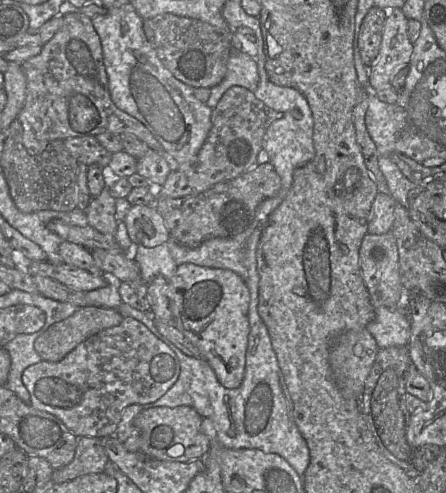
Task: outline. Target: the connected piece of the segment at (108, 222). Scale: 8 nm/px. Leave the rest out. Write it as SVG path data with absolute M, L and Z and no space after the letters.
M106 186L102 192L91 198L86 209L88 225L104 234L114 235L118 221L115 218L115 198Z

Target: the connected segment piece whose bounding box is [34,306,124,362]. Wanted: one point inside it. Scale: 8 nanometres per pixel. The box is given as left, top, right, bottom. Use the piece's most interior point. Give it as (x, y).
(60, 338)

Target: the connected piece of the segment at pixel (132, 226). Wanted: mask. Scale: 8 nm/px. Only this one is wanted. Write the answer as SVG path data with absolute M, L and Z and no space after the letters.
M133 205L123 219L131 241L153 248L166 243L170 234L165 221L153 205Z

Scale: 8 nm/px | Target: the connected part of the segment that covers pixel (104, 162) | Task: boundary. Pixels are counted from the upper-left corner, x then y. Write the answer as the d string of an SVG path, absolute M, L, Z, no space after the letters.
M95 136L68 138L64 140L64 145L78 162L88 166L97 164L106 168L113 154L105 149Z

